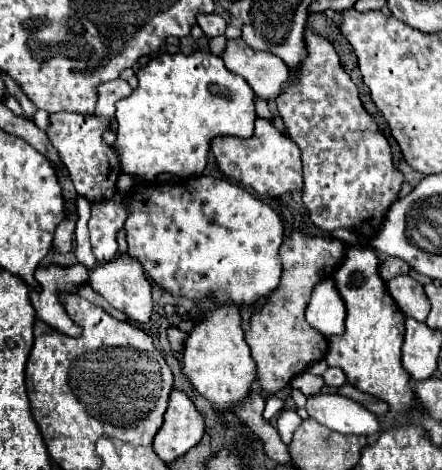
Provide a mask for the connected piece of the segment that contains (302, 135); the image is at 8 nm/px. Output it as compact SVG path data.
M311 27L305 29L305 47L307 57L293 71L291 81L277 97L279 115L287 127L287 135L299 145L303 159L303 205L309 213L309 219L325 231L349 229L359 235L361 241L371 241L375 233L381 231L385 215L389 207L399 199L399 191L403 187L403 173L393 163L393 151L389 141L375 125L373 117L363 109L359 99L359 89L351 81L351 77L343 71L339 63L339 55L331 41L315 33Z

